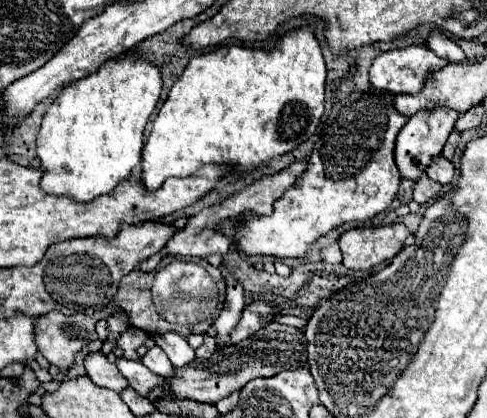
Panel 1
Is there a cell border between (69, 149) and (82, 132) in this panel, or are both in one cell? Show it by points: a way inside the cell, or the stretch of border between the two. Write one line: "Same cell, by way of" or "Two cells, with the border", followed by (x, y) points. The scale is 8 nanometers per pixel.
Same cell, by way of (77, 142)

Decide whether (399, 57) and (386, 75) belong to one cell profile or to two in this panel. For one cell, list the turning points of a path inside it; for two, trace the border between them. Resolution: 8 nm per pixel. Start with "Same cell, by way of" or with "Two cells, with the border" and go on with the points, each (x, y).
Same cell, by way of (386, 61)

